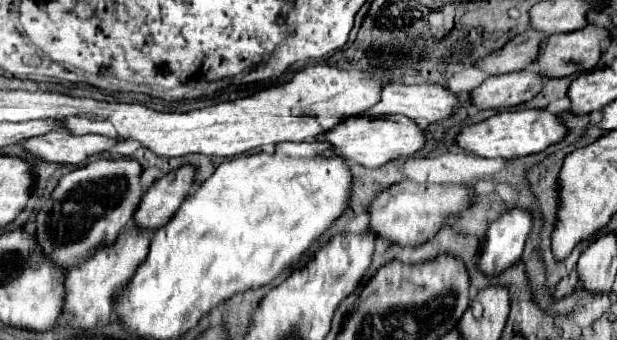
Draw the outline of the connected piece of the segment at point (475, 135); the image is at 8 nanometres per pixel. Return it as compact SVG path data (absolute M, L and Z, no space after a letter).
M518 109L518 111L496 113L494 117L482 121L478 125L464 127L462 133L456 137L456 141L462 149L472 151L480 157L516 159L516 157L542 153L550 145L564 141L568 133L570 133L570 129L562 123L562 119L554 113L550 113L548 109Z

